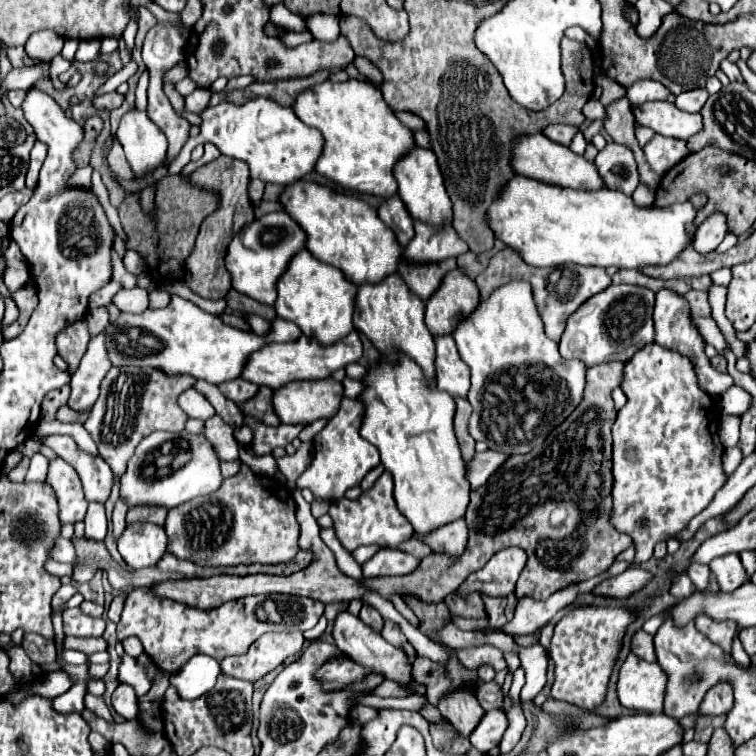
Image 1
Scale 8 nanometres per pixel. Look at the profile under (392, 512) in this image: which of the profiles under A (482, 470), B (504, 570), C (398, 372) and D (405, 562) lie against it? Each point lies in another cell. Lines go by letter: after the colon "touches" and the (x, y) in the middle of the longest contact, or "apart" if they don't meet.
A: apart
B: apart
C: touches (396, 503)
D: touches (388, 547)

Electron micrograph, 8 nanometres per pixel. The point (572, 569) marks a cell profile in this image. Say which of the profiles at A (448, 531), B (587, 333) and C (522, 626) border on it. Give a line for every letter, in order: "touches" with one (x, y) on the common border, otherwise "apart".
A: touches (465, 546)
B: touches (606, 363)
C: touches (567, 586)

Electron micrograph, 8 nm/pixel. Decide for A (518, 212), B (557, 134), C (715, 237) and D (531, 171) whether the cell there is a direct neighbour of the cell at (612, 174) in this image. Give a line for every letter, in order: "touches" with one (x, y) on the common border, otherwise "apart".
A: touches (618, 190)
B: apart
C: apart
D: touches (598, 174)

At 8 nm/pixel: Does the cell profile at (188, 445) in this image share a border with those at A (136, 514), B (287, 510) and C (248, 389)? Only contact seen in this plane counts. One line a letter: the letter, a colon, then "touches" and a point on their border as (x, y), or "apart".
A: touches (150, 505)
B: touches (197, 496)
C: apart

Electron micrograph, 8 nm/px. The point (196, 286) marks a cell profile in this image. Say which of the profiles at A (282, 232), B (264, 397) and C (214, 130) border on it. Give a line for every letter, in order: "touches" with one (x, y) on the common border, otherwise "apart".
A: touches (227, 248)
B: apart
C: touches (241, 161)

